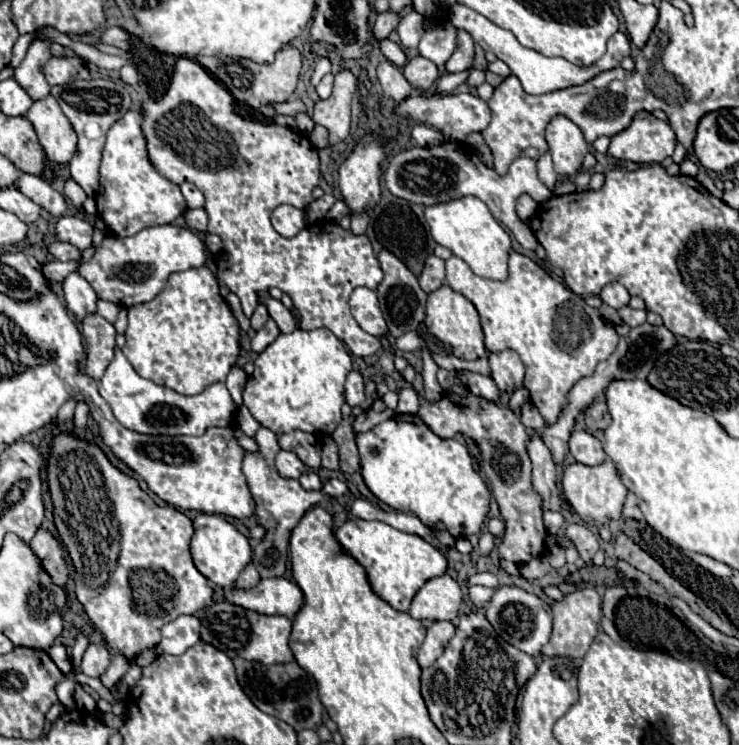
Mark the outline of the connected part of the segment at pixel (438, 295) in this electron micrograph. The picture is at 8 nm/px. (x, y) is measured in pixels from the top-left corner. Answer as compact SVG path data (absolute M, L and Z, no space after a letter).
M442 285L440 289L436 289L428 295L424 323L436 339L440 339L444 345L448 343L452 347L452 355L466 359L466 361L486 357L484 333L482 333L482 327L480 327L480 317L478 317L476 307L472 305L472 301L468 301L464 295L452 291L448 285Z

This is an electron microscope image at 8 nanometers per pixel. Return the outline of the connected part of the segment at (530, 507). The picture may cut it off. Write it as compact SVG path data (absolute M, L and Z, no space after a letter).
M448 393L436 403L426 401L420 405L418 415L442 439L452 439L454 433L462 433L478 443L482 453L482 471L490 481L490 489L506 521L506 531L498 545L498 557L516 565L542 557L546 553L548 533L544 529L542 497L532 485L532 465L526 453L528 433L520 417L508 405L496 405L474 393Z

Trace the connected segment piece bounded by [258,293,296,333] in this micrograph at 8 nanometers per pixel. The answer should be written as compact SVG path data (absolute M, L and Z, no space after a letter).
M264 293L264 295L258 297L258 301L260 301L262 305L266 305L270 317L276 321L276 325L278 325L278 329L280 329L282 333L292 333L292 331L296 329L294 317L290 315L290 311L288 311L278 299L274 299L274 297L270 297L270 295Z

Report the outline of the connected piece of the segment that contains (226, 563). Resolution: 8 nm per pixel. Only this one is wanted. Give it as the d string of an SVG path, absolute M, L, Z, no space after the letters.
M198 513L194 519L194 535L190 539L190 553L194 559L196 569L214 585L220 587L232 587L234 581L238 579L240 571L250 563L252 559L252 549L248 545L248 539L234 527L230 525L224 517L220 515L208 515L208 513Z

